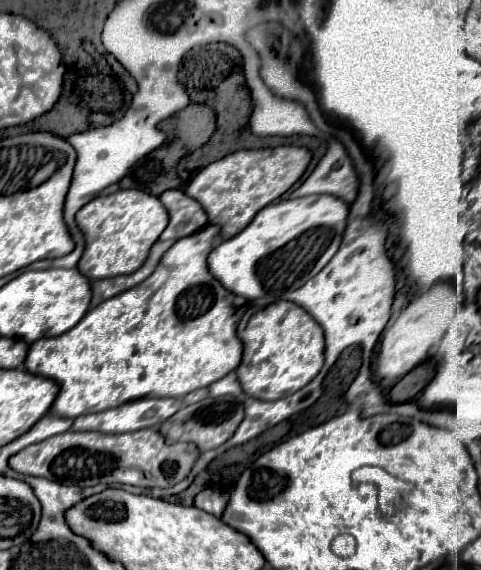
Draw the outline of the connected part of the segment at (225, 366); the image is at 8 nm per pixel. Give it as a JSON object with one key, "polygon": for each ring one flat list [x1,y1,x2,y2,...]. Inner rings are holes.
{"polygon":[[207,224,199,232,177,240,145,282,91,308,69,332,55,338,39,338,31,344,25,368,37,376,53,378,59,384,61,392,51,406,57,416,77,418,81,414,121,406,149,394,185,396,197,388,205,388,221,380,241,364,243,342,237,336,237,322,245,312,245,306,235,304,235,296,225,290,207,270,207,256,213,250,213,238,217,232,219,226]]}

